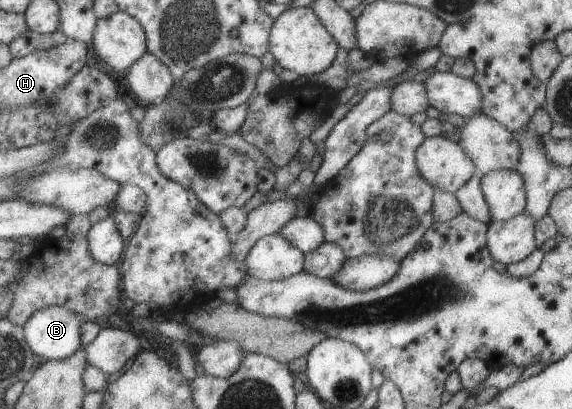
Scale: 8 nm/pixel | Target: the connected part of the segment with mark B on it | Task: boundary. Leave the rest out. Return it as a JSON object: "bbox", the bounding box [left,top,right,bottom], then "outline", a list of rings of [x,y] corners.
{"bbox":[22,306,80,360],"outline":[[[59,306],[40,307],[22,325],[25,343],[46,360],[69,357],[79,346],[80,315]]]}

